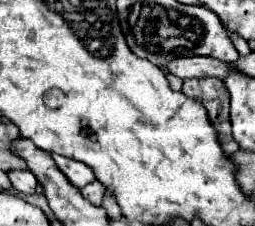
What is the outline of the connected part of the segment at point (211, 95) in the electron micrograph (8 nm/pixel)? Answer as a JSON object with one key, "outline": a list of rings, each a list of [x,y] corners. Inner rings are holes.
{"outline":[[[187,79],[183,81],[183,93],[187,97],[199,99],[207,113],[211,125],[217,129],[223,151],[233,155],[239,151],[239,145],[231,137],[231,123],[229,123],[229,91],[225,89],[221,79]]]}

